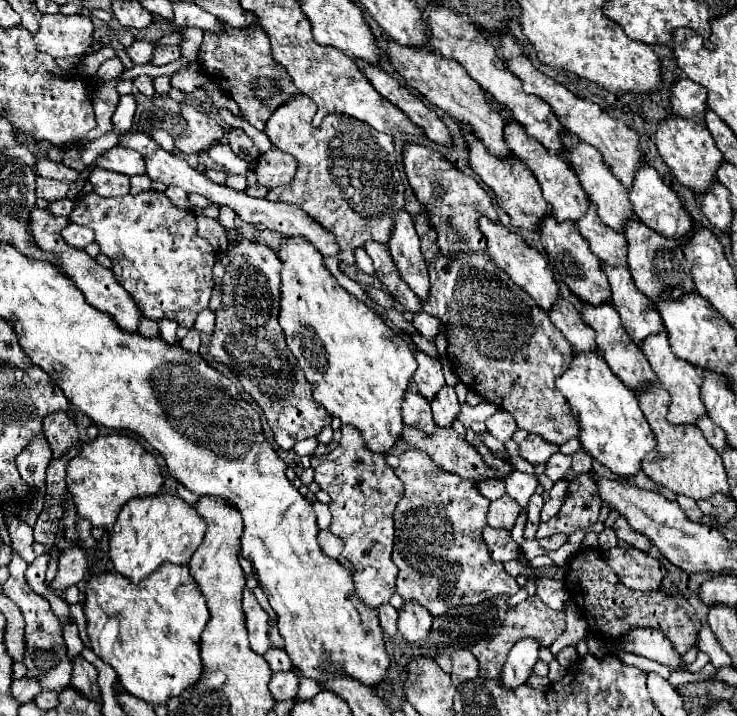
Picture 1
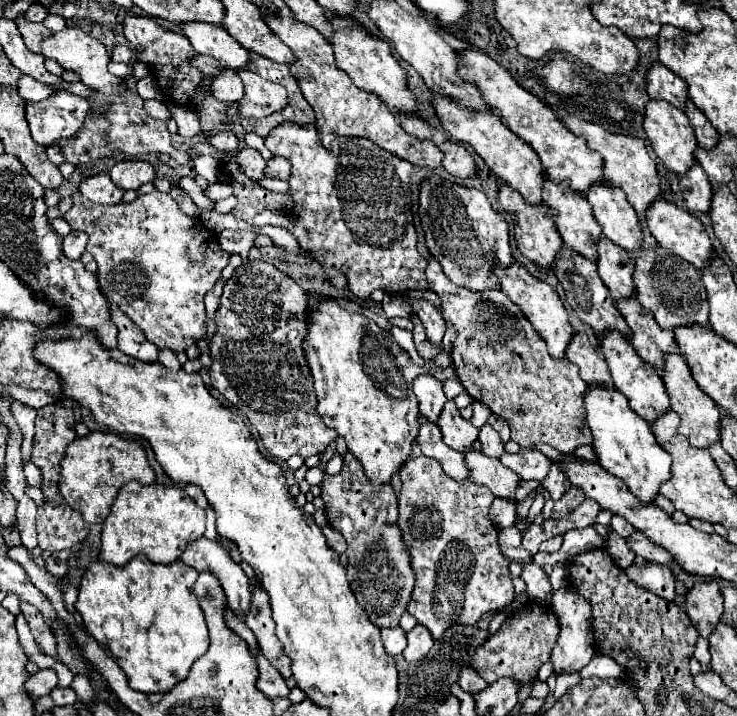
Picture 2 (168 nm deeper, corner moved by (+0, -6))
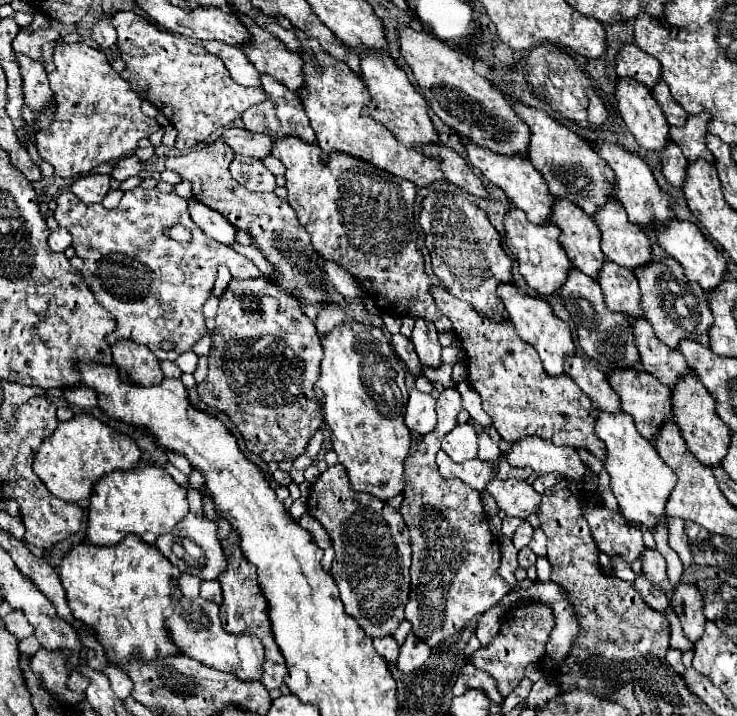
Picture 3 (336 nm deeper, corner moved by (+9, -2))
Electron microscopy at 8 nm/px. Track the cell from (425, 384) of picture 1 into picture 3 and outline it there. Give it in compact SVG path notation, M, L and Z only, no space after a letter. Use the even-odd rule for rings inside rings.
M410 390L410 400L406 404L406 414L404 414L406 426L420 434L426 436L436 428L436 400L432 394L424 394L420 390Z

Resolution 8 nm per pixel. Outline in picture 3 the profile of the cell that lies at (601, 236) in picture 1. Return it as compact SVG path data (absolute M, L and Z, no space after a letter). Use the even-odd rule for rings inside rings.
M606 262L598 284L604 292L604 302L610 310L622 312L630 318L644 318L640 308L640 288L632 270L624 270L614 262Z

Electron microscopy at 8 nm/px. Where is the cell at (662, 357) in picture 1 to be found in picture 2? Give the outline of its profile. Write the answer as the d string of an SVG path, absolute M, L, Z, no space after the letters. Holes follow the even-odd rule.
M665 354L663 360L665 360L665 366L663 366L659 376L665 382L665 388L667 388L667 394L669 394L669 400L671 400L671 410L675 410L681 416L679 434L685 436L691 446L707 448L709 444L719 440L719 416L721 416L721 410L697 386L697 382L691 376L691 370L689 370L689 366L687 366L687 362L685 362L685 358L681 354Z

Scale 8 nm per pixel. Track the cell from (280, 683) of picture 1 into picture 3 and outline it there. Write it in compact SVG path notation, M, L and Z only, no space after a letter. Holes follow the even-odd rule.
M180 596L178 604L174 606L174 614L166 618L166 628L180 654L190 656L202 662L204 666L230 672L240 680L260 680L264 664L264 648L260 640L256 636L252 640L250 636L228 634L222 628L222 622L218 618L218 606L214 602L208 602L200 596L198 598Z

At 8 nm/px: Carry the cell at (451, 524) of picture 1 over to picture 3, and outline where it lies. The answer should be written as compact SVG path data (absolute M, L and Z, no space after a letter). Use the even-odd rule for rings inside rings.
M456 388L444 390L436 400L436 412L438 412L438 428L432 434L426 434L422 442L418 444L416 452L406 458L404 476L404 504L400 508L402 518L406 520L412 536L412 590L410 600L406 606L406 618L412 622L414 634L426 642L428 646L438 646L448 636L462 630L474 616L484 614L488 608L496 606L504 594L510 592L510 586L500 578L498 566L500 566L500 544L498 538L490 532L488 516L484 514L480 492L472 490L468 484L460 480L446 480L440 476L436 466L436 454L440 450L442 438L456 426L456 414L462 410L462 398Z

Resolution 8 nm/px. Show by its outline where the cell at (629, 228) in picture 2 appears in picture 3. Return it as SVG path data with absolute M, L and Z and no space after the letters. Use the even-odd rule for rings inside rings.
M610 200L604 206L596 216L596 224L602 232L602 252L610 262L634 270L654 260L648 236L640 226L628 222L618 200Z

